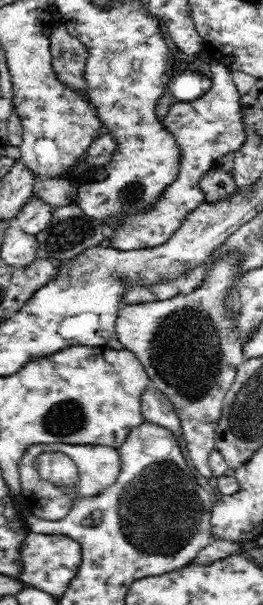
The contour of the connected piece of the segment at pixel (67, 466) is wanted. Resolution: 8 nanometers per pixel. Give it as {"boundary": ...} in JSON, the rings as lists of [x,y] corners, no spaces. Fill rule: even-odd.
{"boundary":[[[44,452],[35,460],[39,476],[54,485],[68,491],[78,481],[78,467],[67,454],[61,452]]]}

